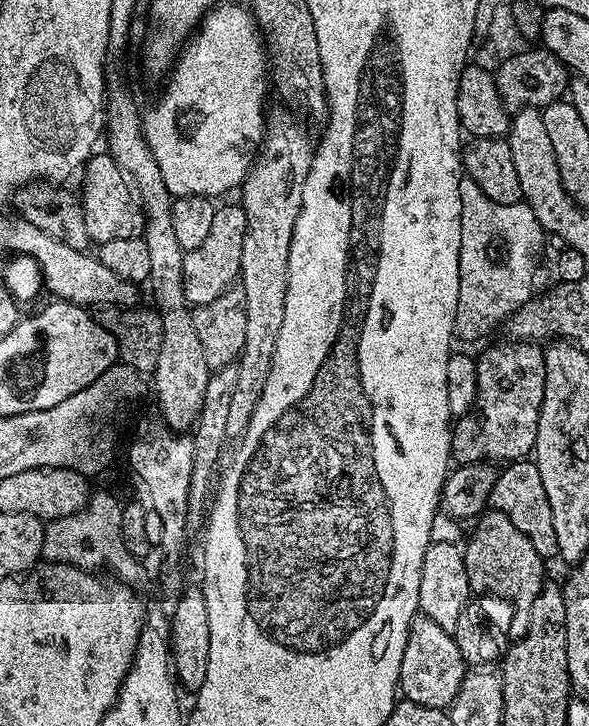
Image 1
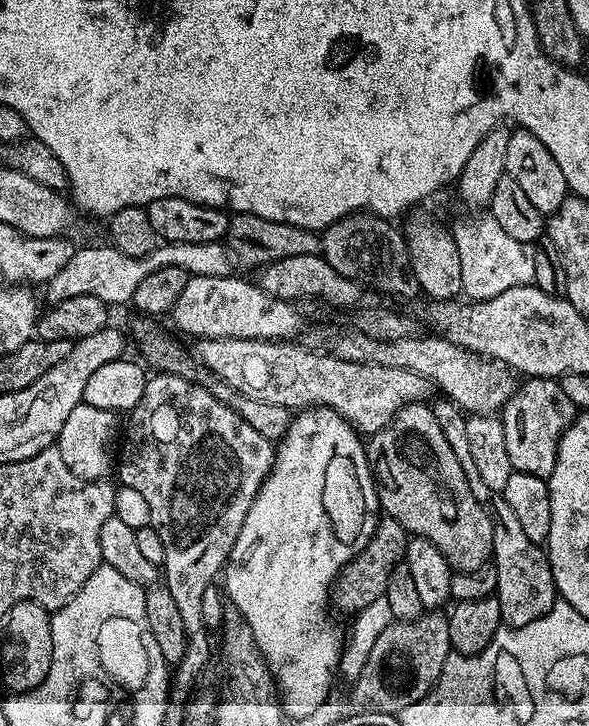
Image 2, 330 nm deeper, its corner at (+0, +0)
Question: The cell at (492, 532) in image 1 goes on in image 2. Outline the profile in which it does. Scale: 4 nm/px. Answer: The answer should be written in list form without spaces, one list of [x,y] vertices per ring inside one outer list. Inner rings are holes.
[[[427,403],[408,404],[397,410],[386,427],[371,433],[366,451],[380,506],[387,519],[398,521],[412,536],[421,536],[434,542],[434,546],[442,550],[446,562],[456,572],[481,571],[487,565],[484,563],[493,559],[492,518],[488,515],[487,507],[474,498],[470,482],[466,482],[466,472],[462,470],[454,450],[450,450],[450,442],[446,442],[446,434],[442,434],[442,426],[438,426],[438,418],[434,418]]]

